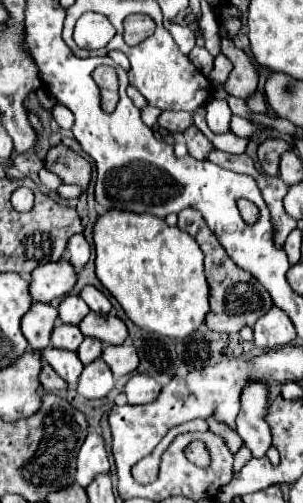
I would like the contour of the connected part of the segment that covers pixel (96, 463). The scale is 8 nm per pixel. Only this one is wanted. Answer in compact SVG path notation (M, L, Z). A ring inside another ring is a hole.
M88 432L80 452L78 452L78 470L76 470L76 482L80 486L88 486L96 474L108 472L108 452L104 448L104 438L100 432Z

